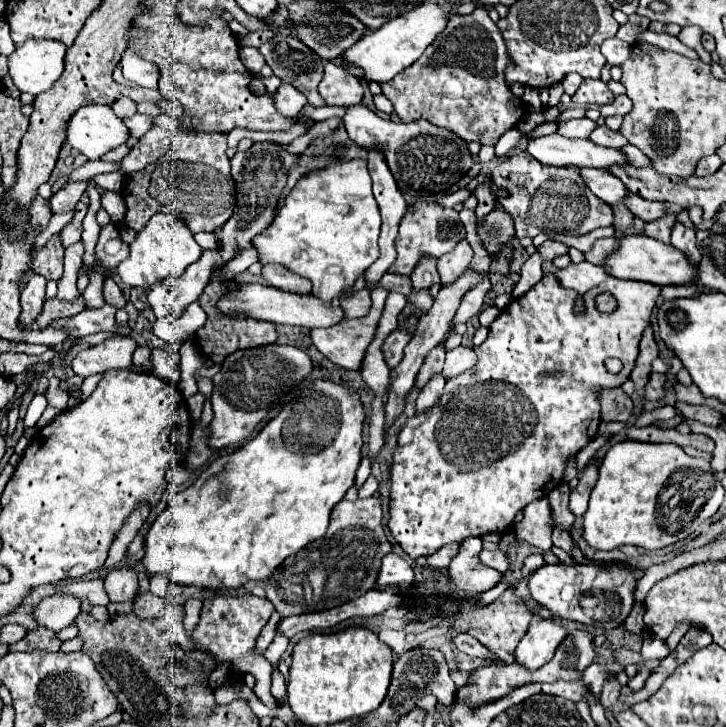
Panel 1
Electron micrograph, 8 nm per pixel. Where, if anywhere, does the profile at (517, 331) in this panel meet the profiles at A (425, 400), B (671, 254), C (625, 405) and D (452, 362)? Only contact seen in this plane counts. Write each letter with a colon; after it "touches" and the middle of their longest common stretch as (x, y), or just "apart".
A: touches (436, 402)
B: touches (636, 280)
C: touches (599, 400)
D: touches (467, 369)

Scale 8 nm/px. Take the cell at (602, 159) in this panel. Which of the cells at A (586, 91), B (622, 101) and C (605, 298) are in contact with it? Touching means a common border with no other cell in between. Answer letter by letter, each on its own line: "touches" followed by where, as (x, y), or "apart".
A: apart
B: apart
C: apart

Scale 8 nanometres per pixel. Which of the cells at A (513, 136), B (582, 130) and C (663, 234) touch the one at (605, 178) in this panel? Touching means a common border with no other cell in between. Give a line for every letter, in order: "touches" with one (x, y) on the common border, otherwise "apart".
A: apart
B: apart
C: apart

